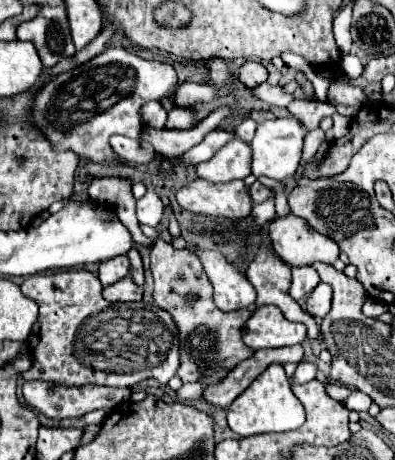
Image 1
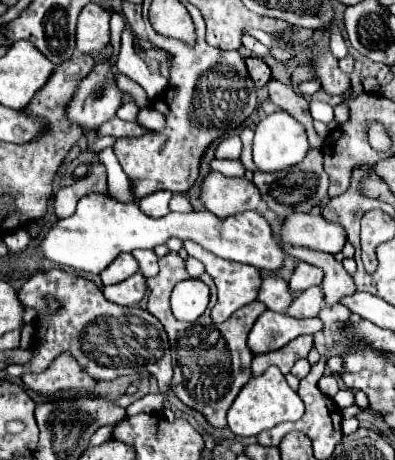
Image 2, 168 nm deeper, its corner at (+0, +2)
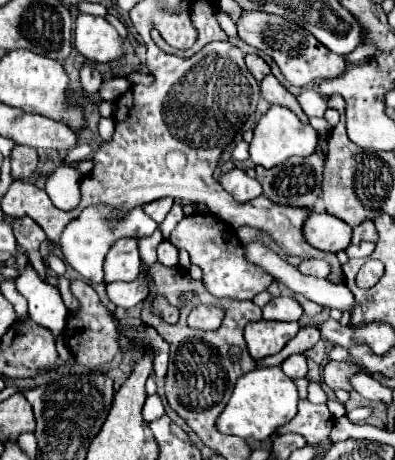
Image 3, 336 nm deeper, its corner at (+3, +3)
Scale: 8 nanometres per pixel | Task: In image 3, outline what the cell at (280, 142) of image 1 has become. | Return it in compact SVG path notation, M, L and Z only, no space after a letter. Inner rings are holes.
M270 106L270 110L260 118L260 122L254 128L254 138L250 142L250 156L252 162L264 168L272 168L276 164L282 164L290 156L310 156L318 146L318 132L304 124L292 110L284 106Z

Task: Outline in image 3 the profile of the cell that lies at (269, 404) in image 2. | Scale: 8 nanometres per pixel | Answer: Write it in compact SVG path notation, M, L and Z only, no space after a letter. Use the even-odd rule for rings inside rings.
M294 354L290 358L286 358L280 366L260 366L250 374L244 374L238 378L232 398L226 404L226 408L222 410L222 414L216 420L216 428L222 434L234 434L240 438L254 438L254 440L268 440L272 434L276 434L276 430L280 426L284 426L286 422L290 422L296 416L296 404L298 404L298 390L294 380L290 378L306 378L308 374L308 364L306 364L306 356L304 354Z

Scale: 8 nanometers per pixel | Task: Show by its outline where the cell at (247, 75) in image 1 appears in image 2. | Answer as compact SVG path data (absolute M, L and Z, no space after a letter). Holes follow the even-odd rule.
M247 57L245 63L247 63L249 75L251 75L255 87L265 87L271 79L271 69L265 65L265 61L257 59L257 57Z

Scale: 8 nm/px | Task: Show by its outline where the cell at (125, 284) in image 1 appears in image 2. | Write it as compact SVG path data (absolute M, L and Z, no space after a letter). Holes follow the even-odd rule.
M139 273L131 275L121 283L103 287L105 299L117 305L137 305L145 297L145 293L147 293L147 283L145 283L145 277L141 277Z

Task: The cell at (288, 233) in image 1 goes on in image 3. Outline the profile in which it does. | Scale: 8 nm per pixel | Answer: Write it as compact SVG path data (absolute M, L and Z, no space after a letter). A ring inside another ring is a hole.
M312 212L304 226L304 238L322 252L342 252L350 246L352 228L328 212Z

